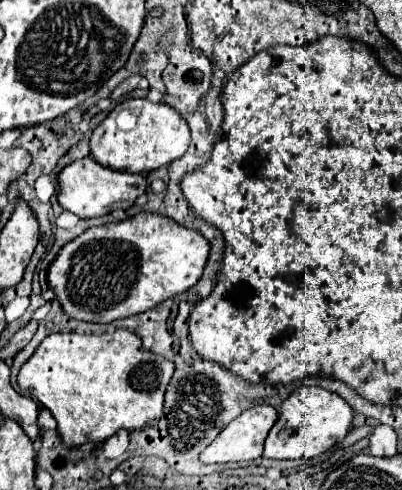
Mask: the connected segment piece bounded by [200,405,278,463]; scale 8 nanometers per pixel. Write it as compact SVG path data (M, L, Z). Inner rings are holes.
M254 405L246 409L200 453L200 461L202 463L238 463L238 461L254 461L262 457L266 435L276 423L276 419L278 419L278 411L270 405Z

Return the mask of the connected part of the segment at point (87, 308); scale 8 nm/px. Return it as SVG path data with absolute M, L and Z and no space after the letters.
M140 213L120 223L92 227L66 243L48 269L48 285L72 319L112 323L194 287L202 277L208 251L210 245L198 231L176 225L164 215Z

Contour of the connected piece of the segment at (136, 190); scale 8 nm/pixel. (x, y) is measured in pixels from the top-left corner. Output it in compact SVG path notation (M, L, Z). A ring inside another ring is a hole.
M92 157L72 161L58 173L60 181L60 193L58 193L58 203L62 209L72 211L80 219L90 219L90 217L102 217L108 213L108 209L130 209L134 201L146 193L148 183L144 175L140 173L124 173L124 171L112 171L108 167L102 167L96 163Z

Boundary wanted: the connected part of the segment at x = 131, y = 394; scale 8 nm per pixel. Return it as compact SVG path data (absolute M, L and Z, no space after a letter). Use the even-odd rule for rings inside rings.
M116 329L112 335L110 335L110 333L102 333L100 337L98 337L98 335L78 335L78 333L72 331L72 333L54 333L54 335L48 335L48 337L40 343L40 347L34 351L34 355L22 365L22 369L20 369L20 373L18 373L18 387L20 387L20 389L28 389L28 393L30 393L40 405L44 405L46 409L52 411L54 419L58 421L58 433L60 433L62 443L64 443L66 447L80 447L80 445L84 445L84 443L104 443L108 437L116 435L120 429L132 433L132 431L140 431L140 429L144 429L144 427L156 425L156 423L160 421L160 417L162 417L164 393L166 393L166 387L168 387L168 383L170 383L172 373L174 373L174 363L172 363L172 361L168 361L168 359L164 359L162 355L156 355L156 353L152 353L152 351L146 351L146 349L142 349L142 347L136 347L136 335L130 333L130 331L126 331L126 329Z

